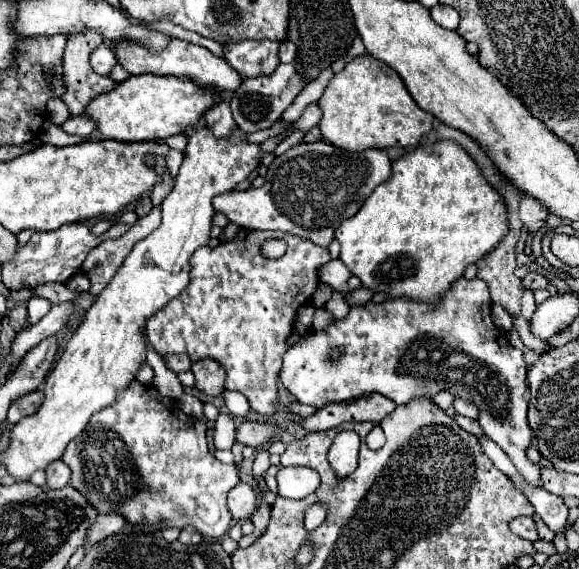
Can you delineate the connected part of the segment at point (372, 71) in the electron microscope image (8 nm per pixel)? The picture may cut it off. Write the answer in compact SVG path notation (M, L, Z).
M363 55L357 57L353 61L349 61L345 65L343 71L335 73L333 79L329 81L323 97L319 99L319 105L323 109L323 119L319 123L321 127L321 135L325 141L347 149L347 151L363 151L369 147L379 147L379 149L387 149L387 147L417 147L421 135L429 133L433 129L433 121L435 117L429 111L423 111L409 95L407 87L403 85L401 77L395 75L393 71L383 69L373 57Z

